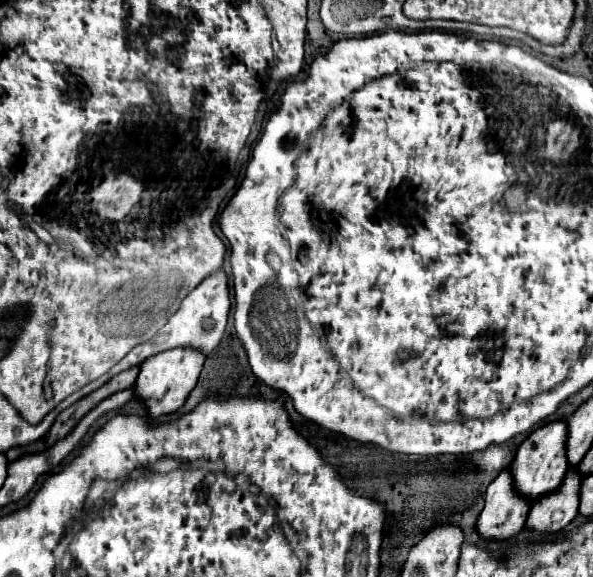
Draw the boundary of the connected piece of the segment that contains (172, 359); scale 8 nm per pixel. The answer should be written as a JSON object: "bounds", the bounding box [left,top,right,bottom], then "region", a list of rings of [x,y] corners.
{"bounds":[135,347,207,417],"region":[[[177,347],[177,349],[163,351],[159,355],[153,355],[141,363],[141,371],[135,381],[137,395],[141,399],[145,399],[145,405],[147,405],[147,411],[151,417],[175,413],[185,403],[187,395],[197,385],[197,379],[199,379],[205,359],[207,357],[195,347]]]}

